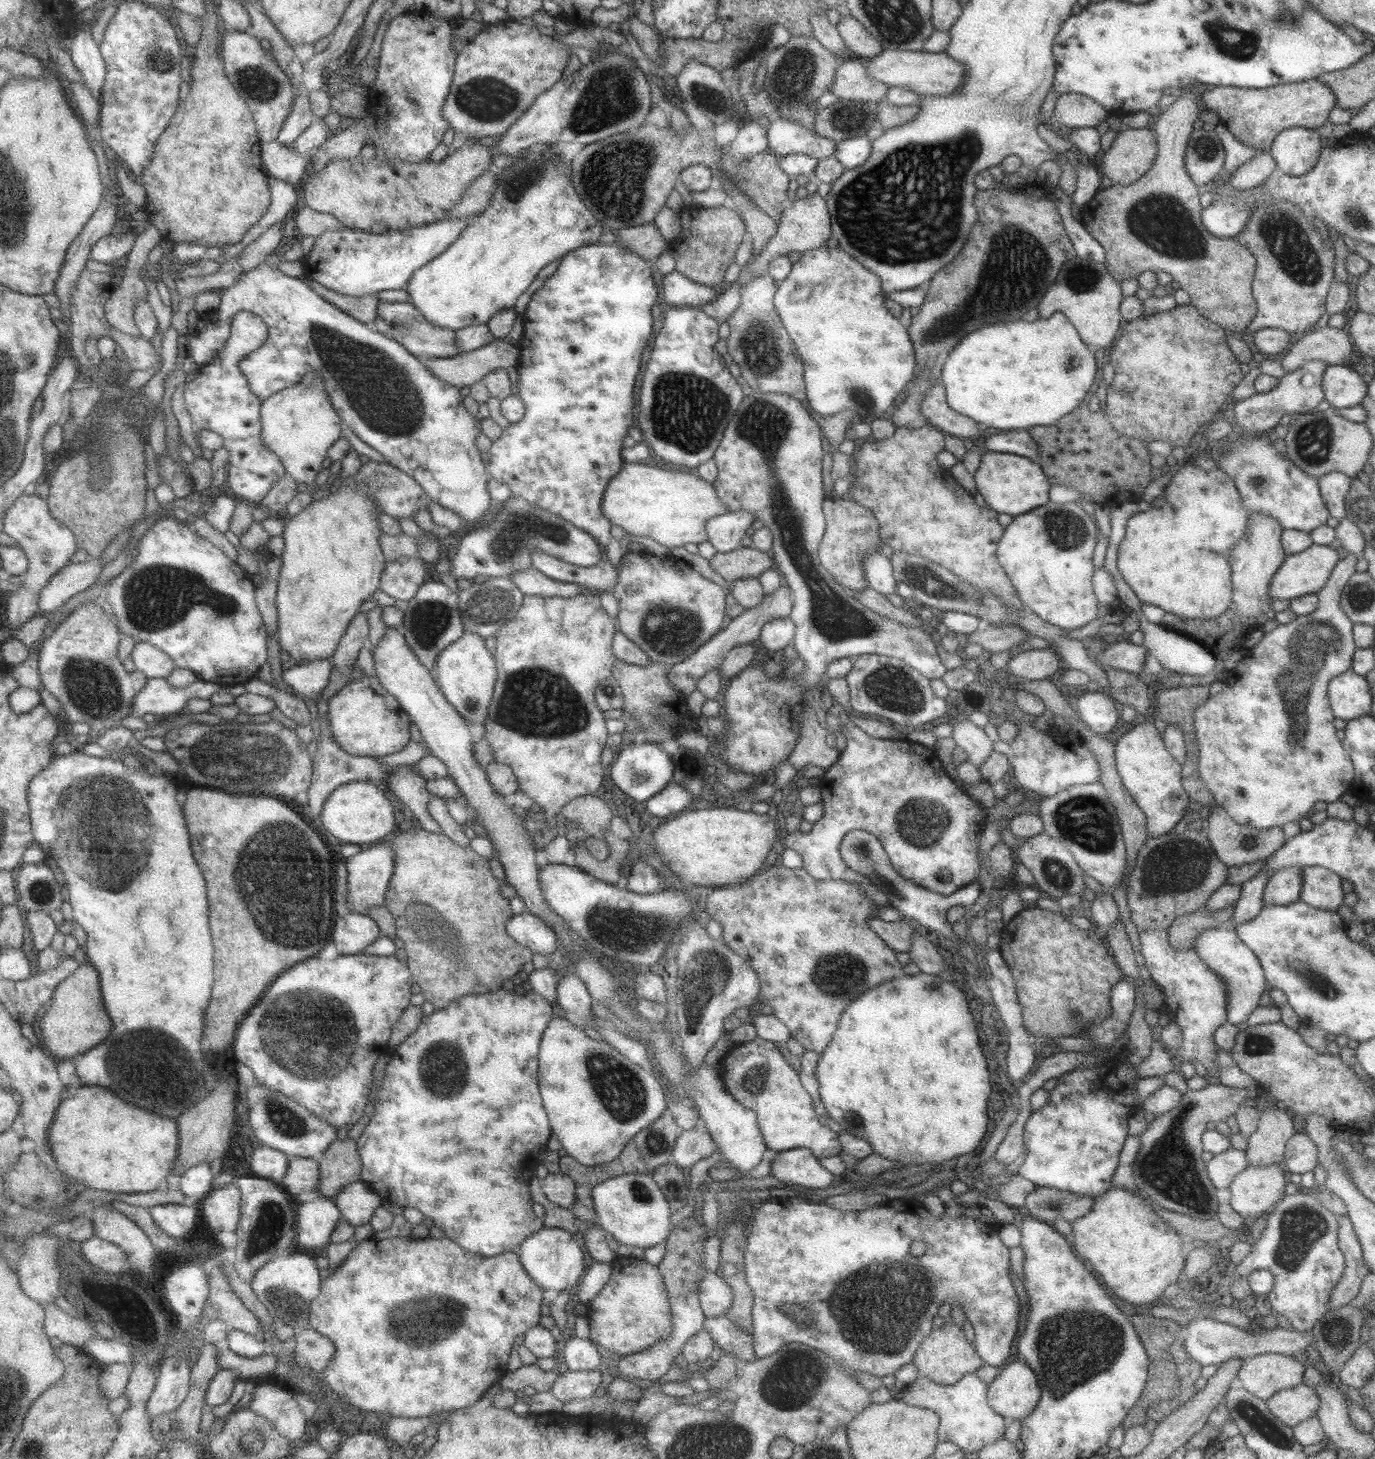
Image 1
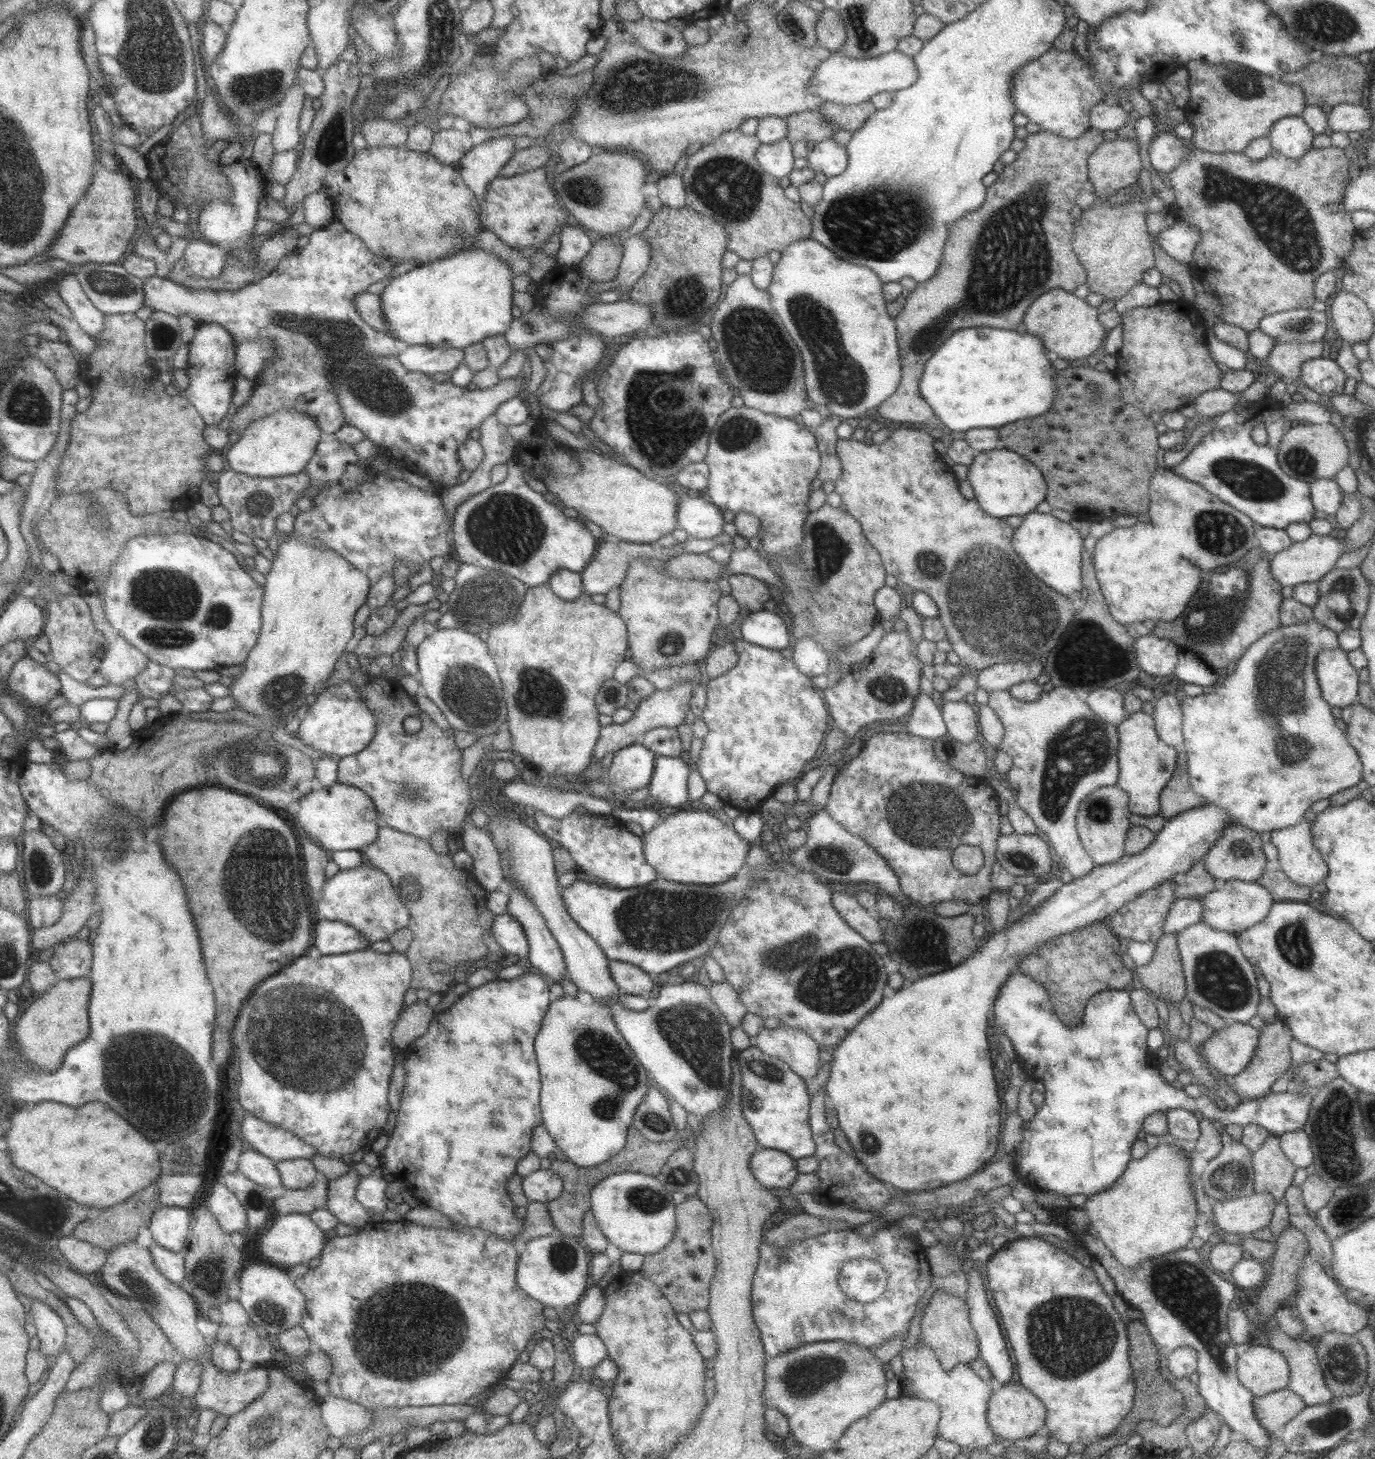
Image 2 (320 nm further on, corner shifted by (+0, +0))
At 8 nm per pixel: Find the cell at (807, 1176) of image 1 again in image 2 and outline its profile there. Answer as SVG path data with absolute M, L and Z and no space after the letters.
M759 1148L751 1156L750 1169L756 1180L768 1189L786 1189L800 1174L796 1159L774 1149Z

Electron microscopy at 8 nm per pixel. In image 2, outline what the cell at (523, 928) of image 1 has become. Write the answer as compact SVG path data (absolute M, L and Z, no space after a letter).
M507 912L496 916L491 931L506 956L509 954L519 957L528 956L527 933L518 919L512 918Z

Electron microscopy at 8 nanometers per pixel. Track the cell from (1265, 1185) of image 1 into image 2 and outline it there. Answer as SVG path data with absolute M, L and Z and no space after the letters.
M1254 1192L1252 1195L1216 1202L1213 1207L1217 1225L1225 1233L1252 1236L1268 1227L1272 1220L1276 1199L1268 1193Z

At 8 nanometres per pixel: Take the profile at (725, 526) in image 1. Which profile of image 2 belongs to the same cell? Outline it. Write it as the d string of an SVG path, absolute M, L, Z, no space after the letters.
M675 484L673 490L678 495L677 526L687 532L692 539L714 538L723 533L723 510L715 504Z

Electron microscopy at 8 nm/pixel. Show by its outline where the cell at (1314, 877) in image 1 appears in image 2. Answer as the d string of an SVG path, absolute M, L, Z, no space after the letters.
M1311 816L1295 826L1270 832L1270 842L1277 848L1279 865L1290 880L1312 888L1324 882L1329 868L1324 857L1314 847Z

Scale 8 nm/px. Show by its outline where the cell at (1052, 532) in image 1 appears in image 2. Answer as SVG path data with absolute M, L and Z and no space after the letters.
M1028 513L1015 528L1012 544L1026 566L1051 589L1068 598L1080 598L1082 590L1082 549L1084 538L1069 522L1060 521L1050 513Z

